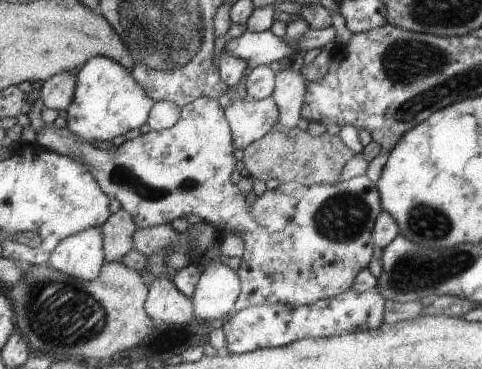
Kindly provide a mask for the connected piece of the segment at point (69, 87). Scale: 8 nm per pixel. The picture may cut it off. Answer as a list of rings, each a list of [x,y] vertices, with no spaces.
[[[70,71],[56,74],[42,84],[40,92],[42,104],[64,115],[75,98],[77,83],[78,75],[75,76]]]

